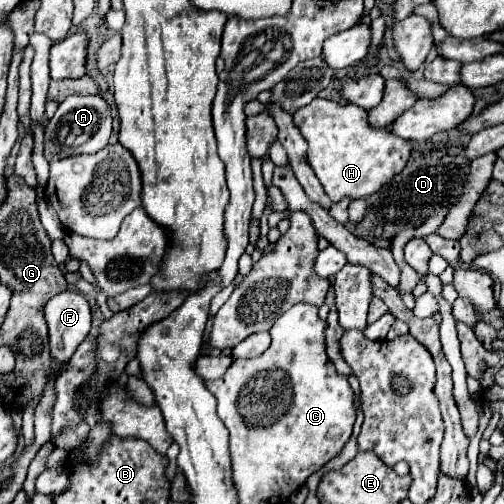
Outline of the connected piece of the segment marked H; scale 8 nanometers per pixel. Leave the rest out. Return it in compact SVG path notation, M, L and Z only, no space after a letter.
M315 97L309 105L293 113L295 125L309 141L309 165L333 203L341 201L345 195L361 199L377 193L385 183L403 171L411 157L413 141L391 133L387 127L373 127L367 117L369 111L359 105L341 105L321 97Z

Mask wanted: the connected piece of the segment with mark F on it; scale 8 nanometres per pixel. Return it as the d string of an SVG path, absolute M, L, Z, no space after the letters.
M63 291L45 305L49 339L53 341L53 359L67 363L77 345L91 329L91 307L81 293Z

